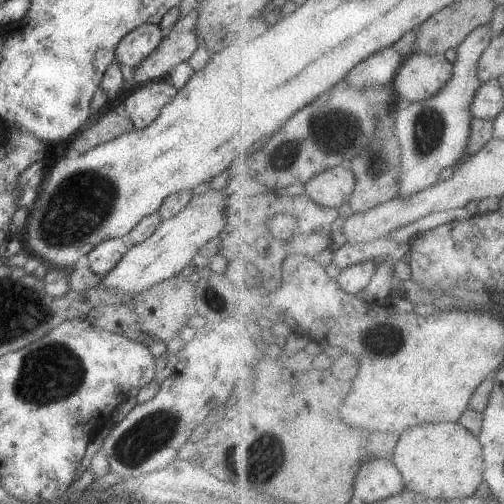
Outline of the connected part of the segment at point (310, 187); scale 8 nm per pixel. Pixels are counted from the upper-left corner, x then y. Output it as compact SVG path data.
M340 165L317 174L306 184L306 192L325 207L340 208L351 202L357 190L357 174L352 167Z

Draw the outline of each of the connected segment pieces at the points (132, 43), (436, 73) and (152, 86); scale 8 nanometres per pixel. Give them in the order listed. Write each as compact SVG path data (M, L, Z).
M142 25L135 28L117 44L116 62L136 69L142 60L158 48L163 37L159 25Z
M416 52L401 66L394 82L394 88L402 99L406 98L412 103L428 100L448 86L454 78L455 68L456 65L447 57L447 53Z
M164 79L138 85L124 100L125 109L130 114L136 129L146 128L176 95L179 89Z

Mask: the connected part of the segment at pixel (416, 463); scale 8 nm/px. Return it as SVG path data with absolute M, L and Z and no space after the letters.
M460 422L422 424L402 434L396 452L407 488L433 499L456 500L471 497L484 484L487 467L484 443L475 432Z

